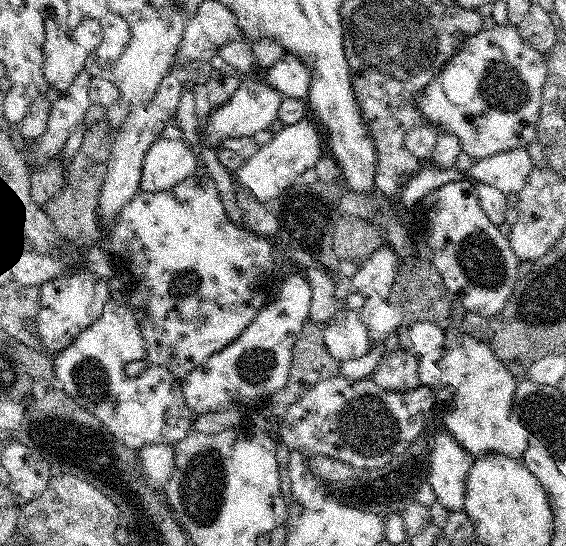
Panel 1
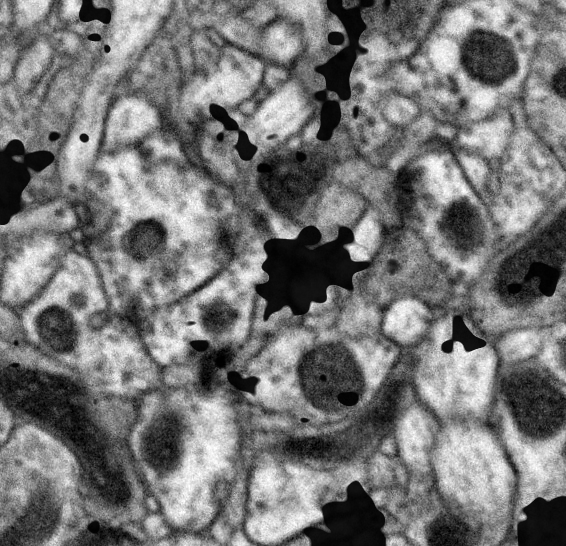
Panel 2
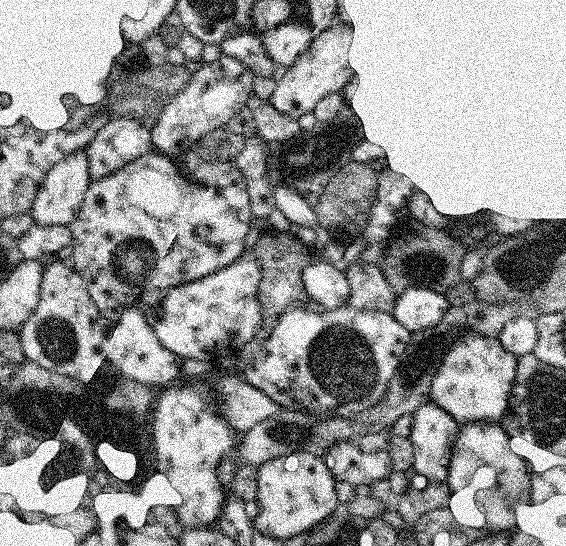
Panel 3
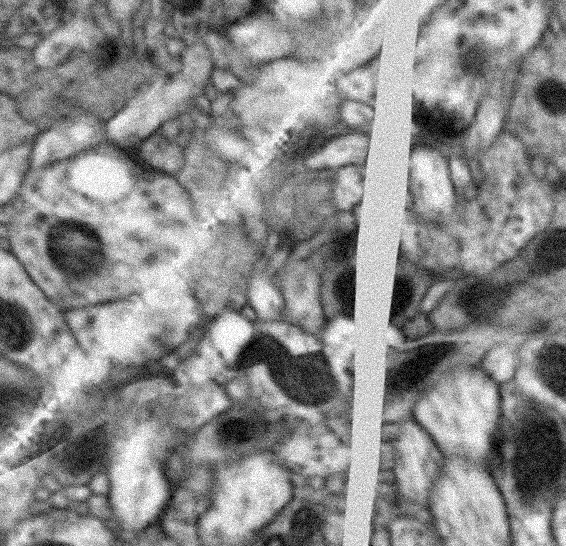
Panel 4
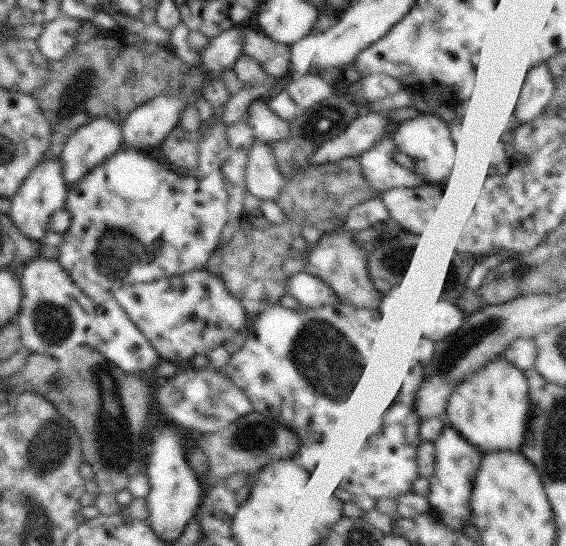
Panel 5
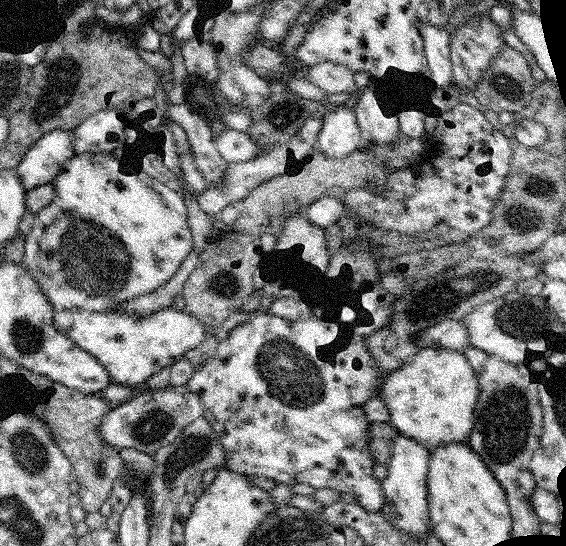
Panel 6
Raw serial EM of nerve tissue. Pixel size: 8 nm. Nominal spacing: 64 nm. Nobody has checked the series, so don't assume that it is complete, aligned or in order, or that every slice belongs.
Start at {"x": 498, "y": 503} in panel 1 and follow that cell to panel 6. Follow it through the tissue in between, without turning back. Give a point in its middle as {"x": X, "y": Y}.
{"x": 469, "y": 514}

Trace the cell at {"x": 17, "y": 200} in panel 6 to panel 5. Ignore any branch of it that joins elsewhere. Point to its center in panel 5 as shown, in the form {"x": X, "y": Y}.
{"x": 44, "y": 191}

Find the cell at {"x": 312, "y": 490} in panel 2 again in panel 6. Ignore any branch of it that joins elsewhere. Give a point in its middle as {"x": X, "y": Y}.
{"x": 215, "y": 533}

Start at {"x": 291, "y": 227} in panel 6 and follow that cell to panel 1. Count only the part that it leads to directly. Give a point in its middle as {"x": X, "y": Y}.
{"x": 400, "y": 372}

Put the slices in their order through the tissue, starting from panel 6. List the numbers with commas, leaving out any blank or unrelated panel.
6, 5, 4, 3, 2, 1

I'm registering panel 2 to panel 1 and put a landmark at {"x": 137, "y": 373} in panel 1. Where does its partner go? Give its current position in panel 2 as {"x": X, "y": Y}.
{"x": 100, "y": 324}

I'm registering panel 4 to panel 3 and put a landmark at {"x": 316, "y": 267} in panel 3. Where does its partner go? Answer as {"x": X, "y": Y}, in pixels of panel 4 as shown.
{"x": 259, "y": 270}

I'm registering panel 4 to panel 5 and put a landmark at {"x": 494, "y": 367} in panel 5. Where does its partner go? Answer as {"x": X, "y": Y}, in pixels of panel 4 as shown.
{"x": 467, "y": 381}

